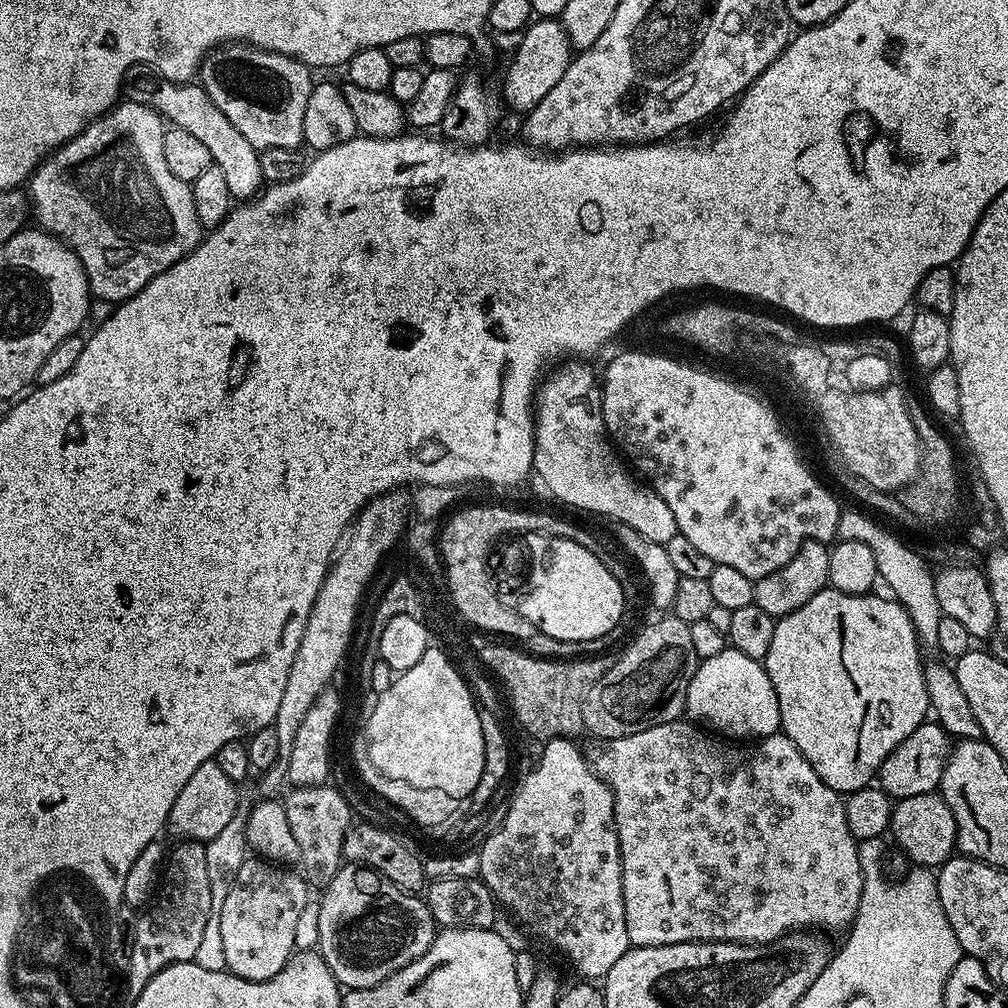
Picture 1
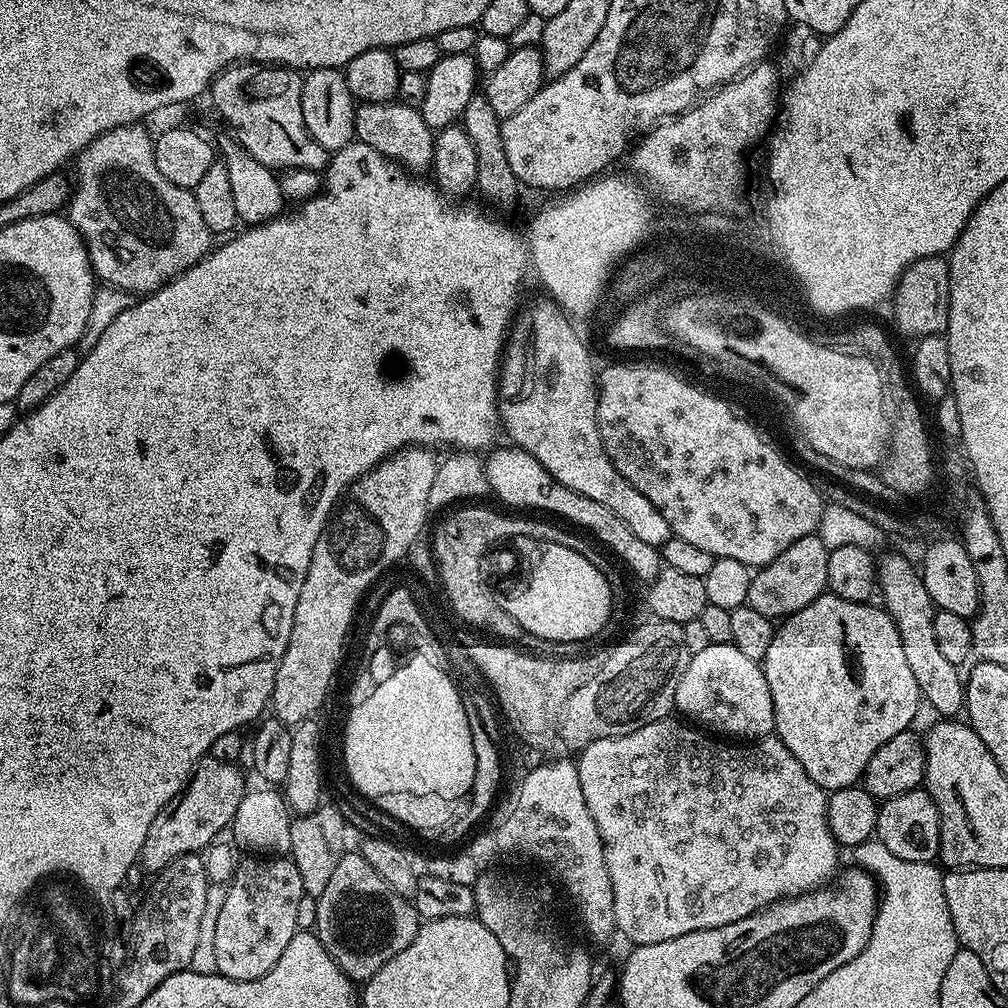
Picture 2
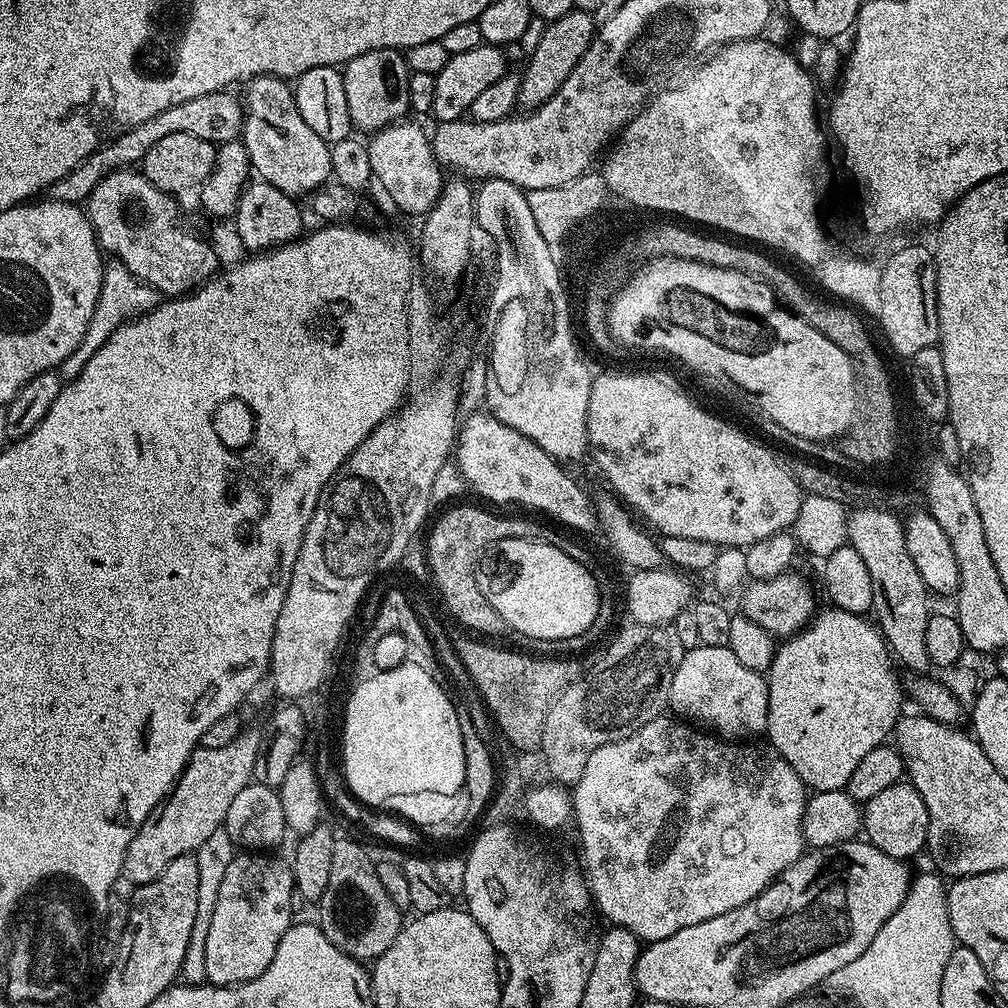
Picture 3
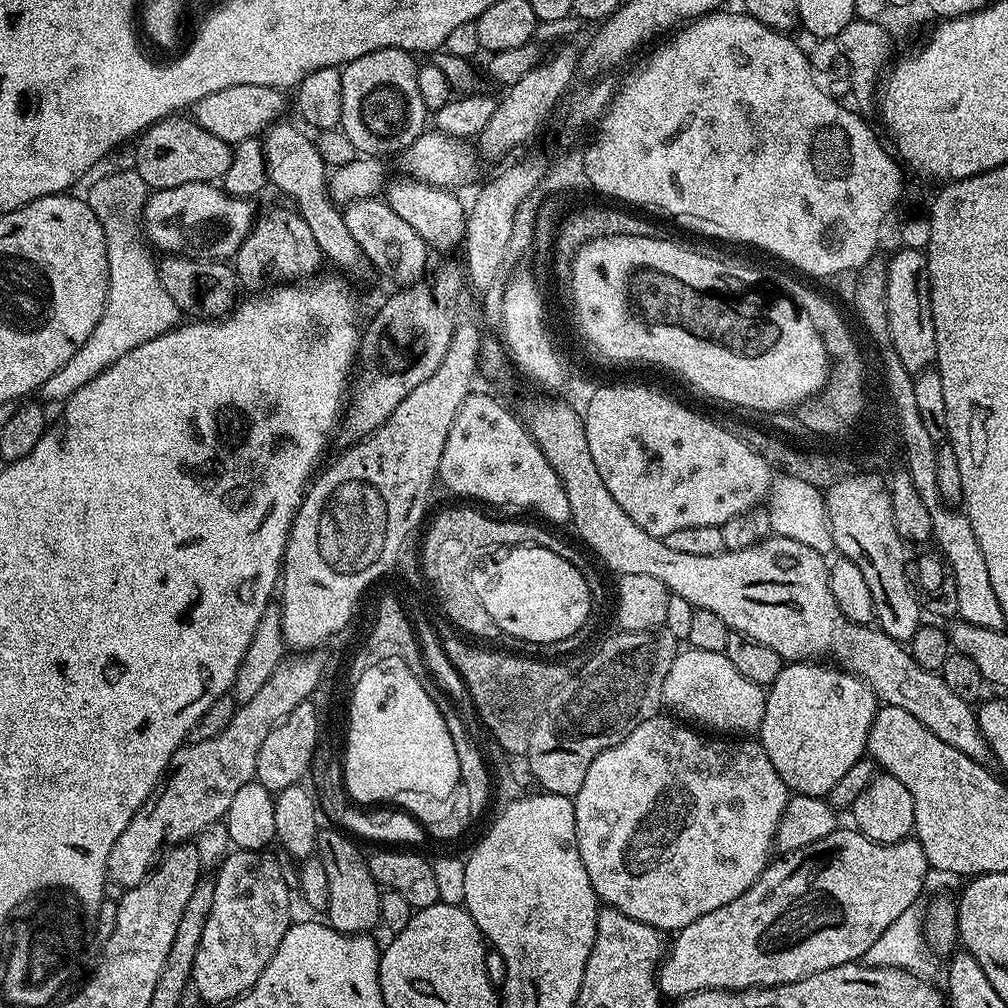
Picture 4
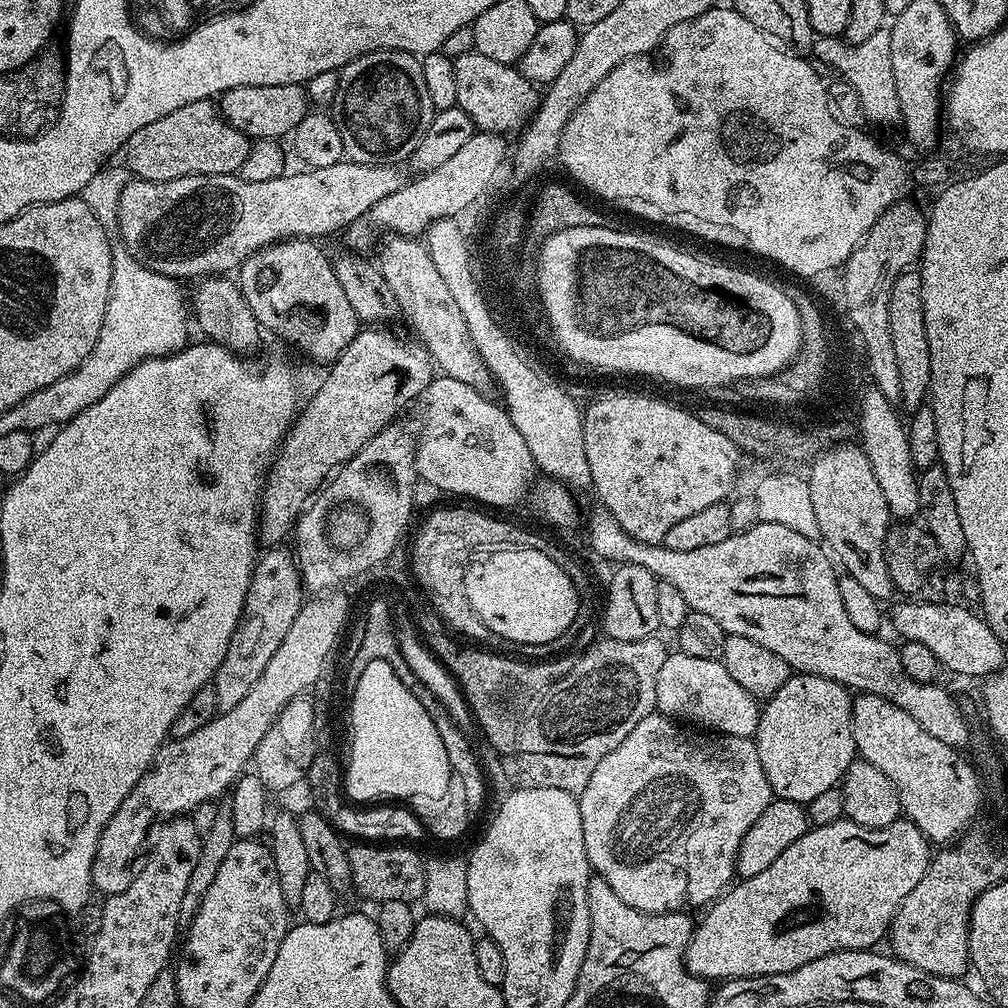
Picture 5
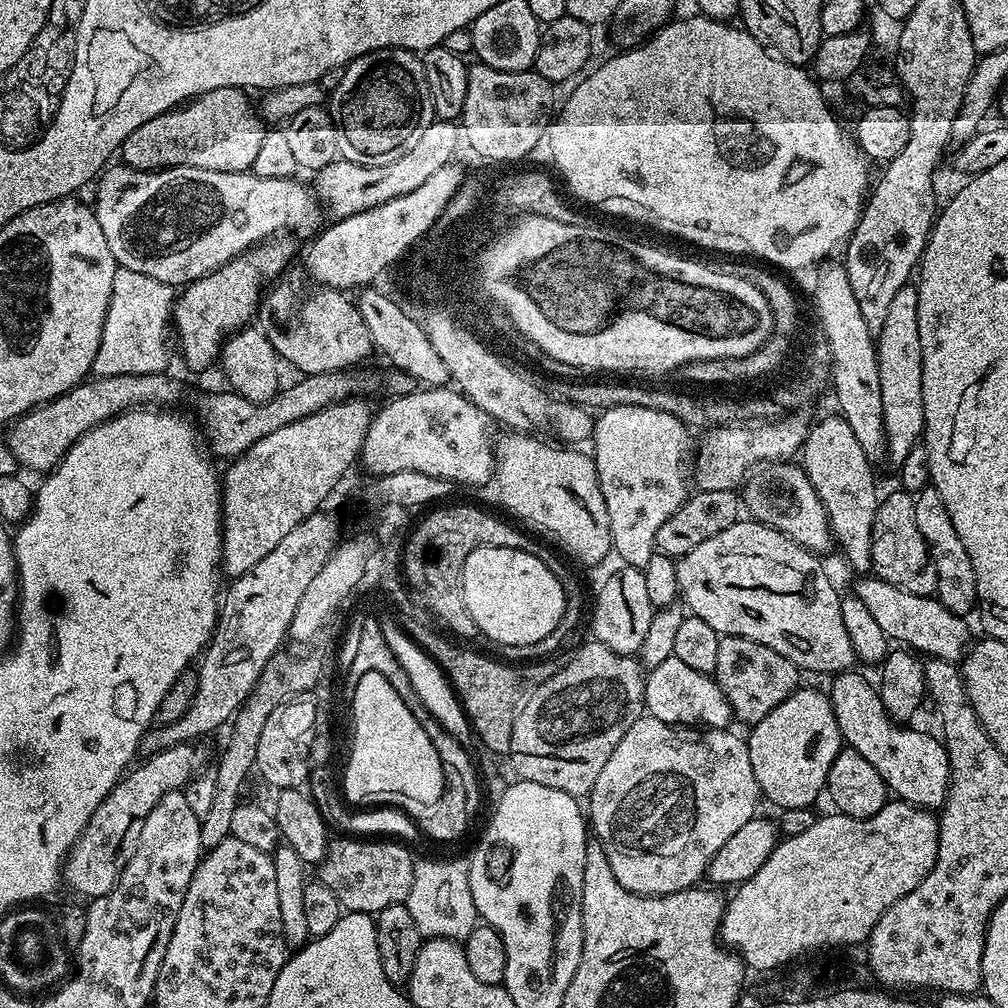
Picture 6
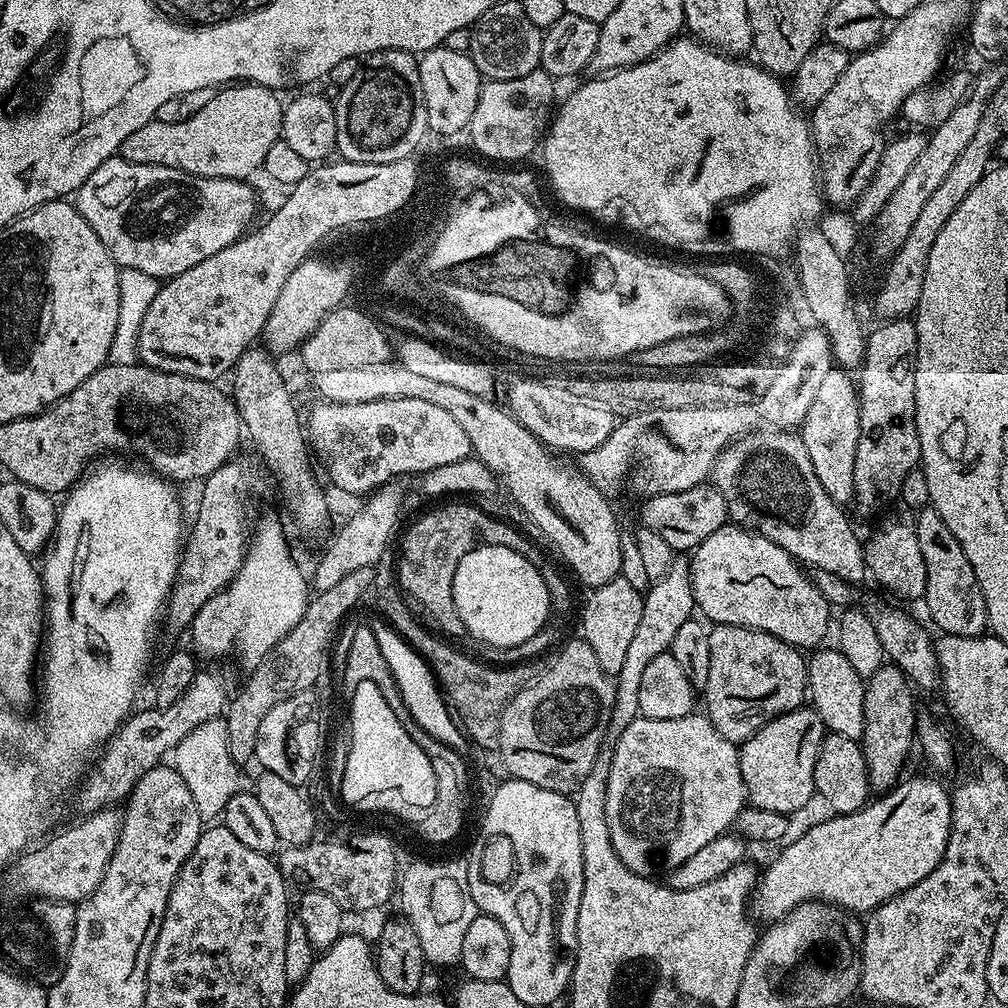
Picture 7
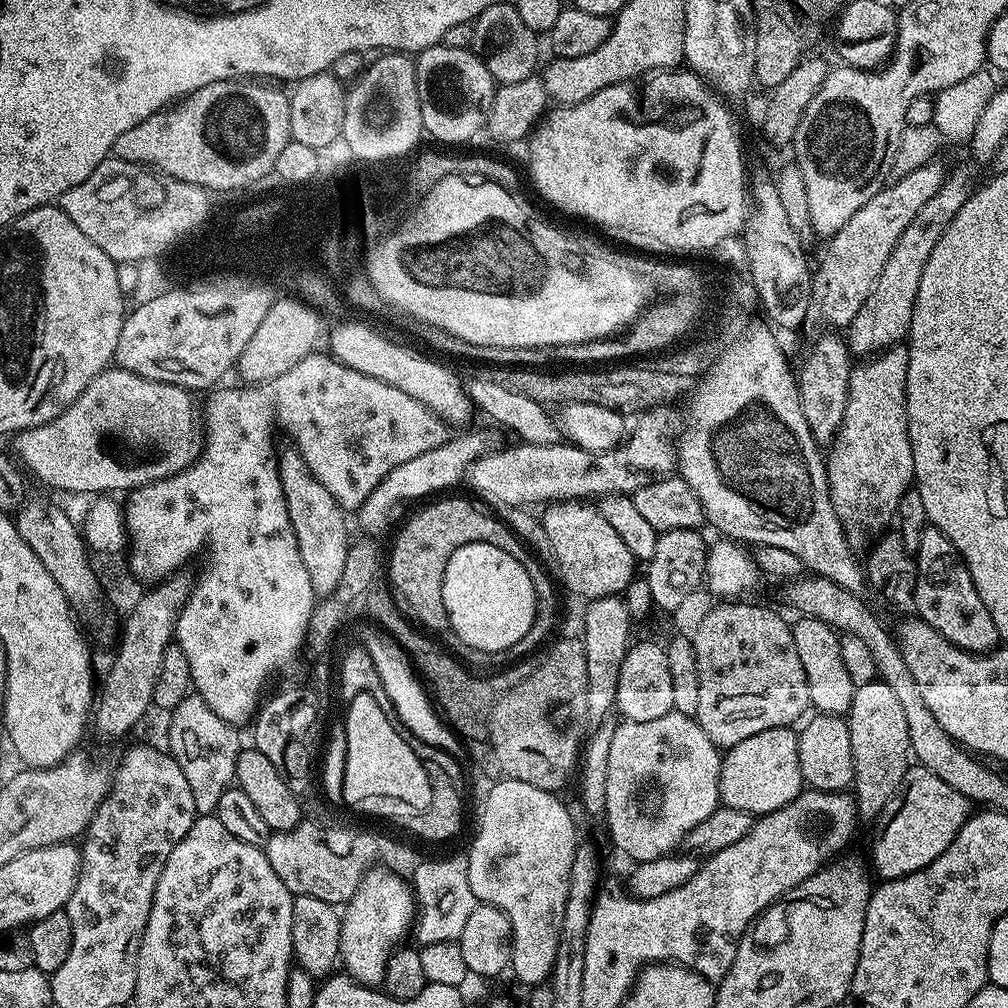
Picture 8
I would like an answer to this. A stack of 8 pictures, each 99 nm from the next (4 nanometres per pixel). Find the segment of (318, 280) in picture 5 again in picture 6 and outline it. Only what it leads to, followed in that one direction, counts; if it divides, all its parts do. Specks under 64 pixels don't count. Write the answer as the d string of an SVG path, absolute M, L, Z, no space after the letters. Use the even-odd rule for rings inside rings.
M284 282L263 297L258 313L259 327L270 338L281 358L297 368L297 373L313 376L323 372L342 372L355 369L374 349L370 330L362 322L357 301L338 288L317 287L305 302L296 288L287 288Z

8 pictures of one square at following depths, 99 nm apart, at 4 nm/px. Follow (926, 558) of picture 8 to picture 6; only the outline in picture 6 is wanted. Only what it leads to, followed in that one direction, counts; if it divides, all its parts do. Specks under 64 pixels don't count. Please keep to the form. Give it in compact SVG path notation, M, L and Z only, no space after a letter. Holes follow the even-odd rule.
M931 486L915 493L914 523L922 538L926 538L926 546L930 550L930 558L934 562L934 570L938 574L938 586L935 599L939 600L946 610L967 617L968 611L977 607L976 575L970 562L970 554L966 554L966 546L962 546L962 538L958 538L958 530L954 530L954 522L950 522L950 512L946 510L946 502L942 502L942 494Z

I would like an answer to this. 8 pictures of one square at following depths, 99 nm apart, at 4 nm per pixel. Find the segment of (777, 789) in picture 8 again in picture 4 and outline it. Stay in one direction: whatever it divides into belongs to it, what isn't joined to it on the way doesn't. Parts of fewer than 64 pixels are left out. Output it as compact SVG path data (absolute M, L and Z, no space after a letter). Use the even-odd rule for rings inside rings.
M788 662L764 697L764 717L758 743L766 750L782 782L786 782L793 793L827 797L829 790L842 779L846 770L850 770L850 766L865 755L877 707L878 701L870 686L851 672L824 662Z

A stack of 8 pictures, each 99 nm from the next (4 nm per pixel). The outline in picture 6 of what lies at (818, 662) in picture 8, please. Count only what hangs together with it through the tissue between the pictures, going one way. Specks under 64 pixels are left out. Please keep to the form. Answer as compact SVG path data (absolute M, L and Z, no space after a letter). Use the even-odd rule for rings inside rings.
M856 671L835 673L831 677L832 685L826 688L834 718L838 718L841 741L858 750L858 754L862 754L862 758L882 774L882 782L895 799L915 804L918 808L943 808L950 782L950 762L943 743L928 732L919 732L893 720L882 706L877 685Z

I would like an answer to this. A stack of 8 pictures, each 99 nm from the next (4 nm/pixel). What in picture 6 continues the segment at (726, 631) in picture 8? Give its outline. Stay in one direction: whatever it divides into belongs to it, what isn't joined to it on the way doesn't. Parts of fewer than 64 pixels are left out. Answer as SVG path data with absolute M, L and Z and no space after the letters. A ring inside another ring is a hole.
M721 636L718 642L718 666L714 673L717 686L730 702L733 717L741 720L745 726L756 724L774 706L786 702L790 694L795 692L801 683L801 669L794 662L782 658L778 650L770 650L770 646L762 646L758 642L750 642L750 638L737 636Z

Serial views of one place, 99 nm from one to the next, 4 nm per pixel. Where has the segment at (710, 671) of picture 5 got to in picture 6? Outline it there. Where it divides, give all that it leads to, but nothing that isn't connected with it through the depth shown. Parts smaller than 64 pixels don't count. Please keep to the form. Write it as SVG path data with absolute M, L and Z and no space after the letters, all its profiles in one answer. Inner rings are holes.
M671 656L647 673L644 682L644 707L647 715L667 724L727 729L733 723L732 707L709 673L693 670L678 657Z

